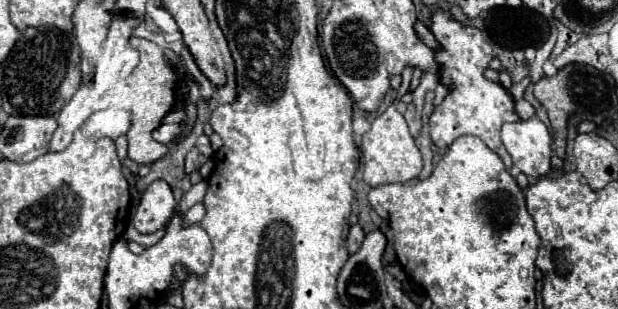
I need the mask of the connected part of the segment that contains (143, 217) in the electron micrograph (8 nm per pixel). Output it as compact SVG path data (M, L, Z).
M156 180L144 190L132 216L133 225L140 234L152 234L168 224L174 208L176 200L170 186L164 180Z

